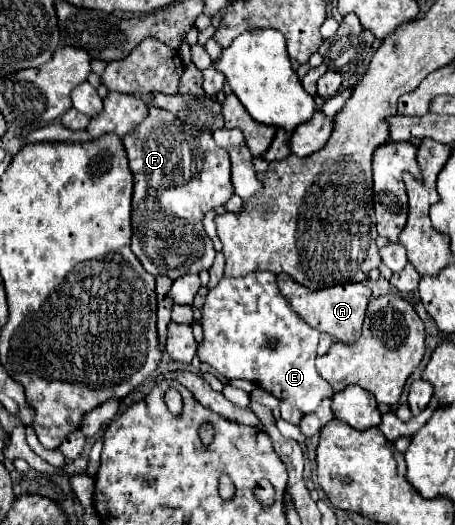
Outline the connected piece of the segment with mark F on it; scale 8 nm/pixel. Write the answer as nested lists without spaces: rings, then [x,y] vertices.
[[[149,106],[147,118],[133,128],[127,136],[123,136],[123,144],[127,150],[129,166],[135,176],[133,190],[133,212],[131,212],[131,250],[141,260],[143,268],[153,276],[169,276],[177,280],[185,274],[199,274],[201,270],[209,270],[215,258],[213,242],[203,228],[203,216],[223,206],[231,196],[231,160],[227,150],[221,150],[209,130],[193,130],[183,126],[179,118],[171,112]]]

